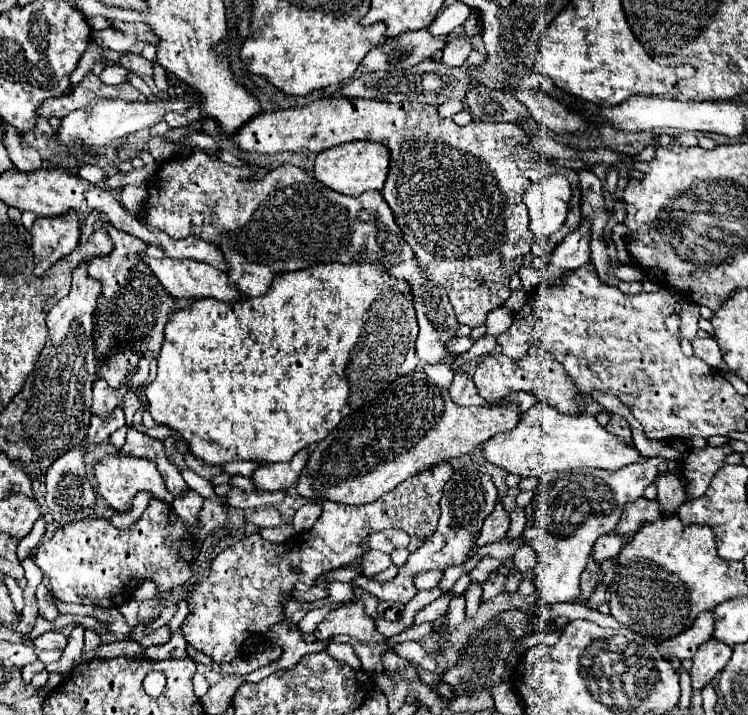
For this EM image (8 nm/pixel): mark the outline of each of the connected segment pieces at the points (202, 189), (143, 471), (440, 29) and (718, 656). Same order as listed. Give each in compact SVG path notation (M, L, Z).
M194 149L188 157L168 159L160 165L158 173L148 181L148 201L146 201L146 217L144 221L166 235L180 239L188 235L198 235L204 241L210 241L224 249L226 263L230 265L228 277L240 287L244 297L260 297L270 291L272 279L276 275L292 273L298 269L306 269L318 263L358 263L370 261L374 265L384 265L390 277L406 279L410 285L410 293L414 293L414 309L420 325L420 333L416 339L418 359L426 363L436 363L446 359L448 365L456 359L446 351L446 341L454 337L458 329L456 313L446 297L446 291L426 279L420 265L414 259L412 247L404 241L390 207L378 191L366 191L360 197L342 195L314 177L306 175L300 167L282 165L278 169L270 169L260 181L242 181L250 173L250 167L232 167L216 157L206 155L202 149Z
M116 453L114 457L104 457L96 467L94 467L96 479L100 483L100 493L108 501L108 505L118 511L118 513L128 513L132 509L132 499L140 491L152 493L156 499L174 499L172 493L166 489L166 483L162 475L158 473L158 467L154 461L144 459L144 457L128 457L122 453Z
M454 1L452 5L446 5L446 7L442 9L442 13L434 19L434 23L430 25L430 33L432 33L434 37L444 37L444 35L448 35L454 27L464 25L468 17L470 17L470 7L466 7L466 5L460 3L460 1Z
M708 639L704 645L698 647L696 655L694 655L694 665L690 669L690 681L692 681L692 689L700 691L704 689L708 683L712 683L712 679L724 669L724 665L728 663L732 655L732 649L716 639Z

